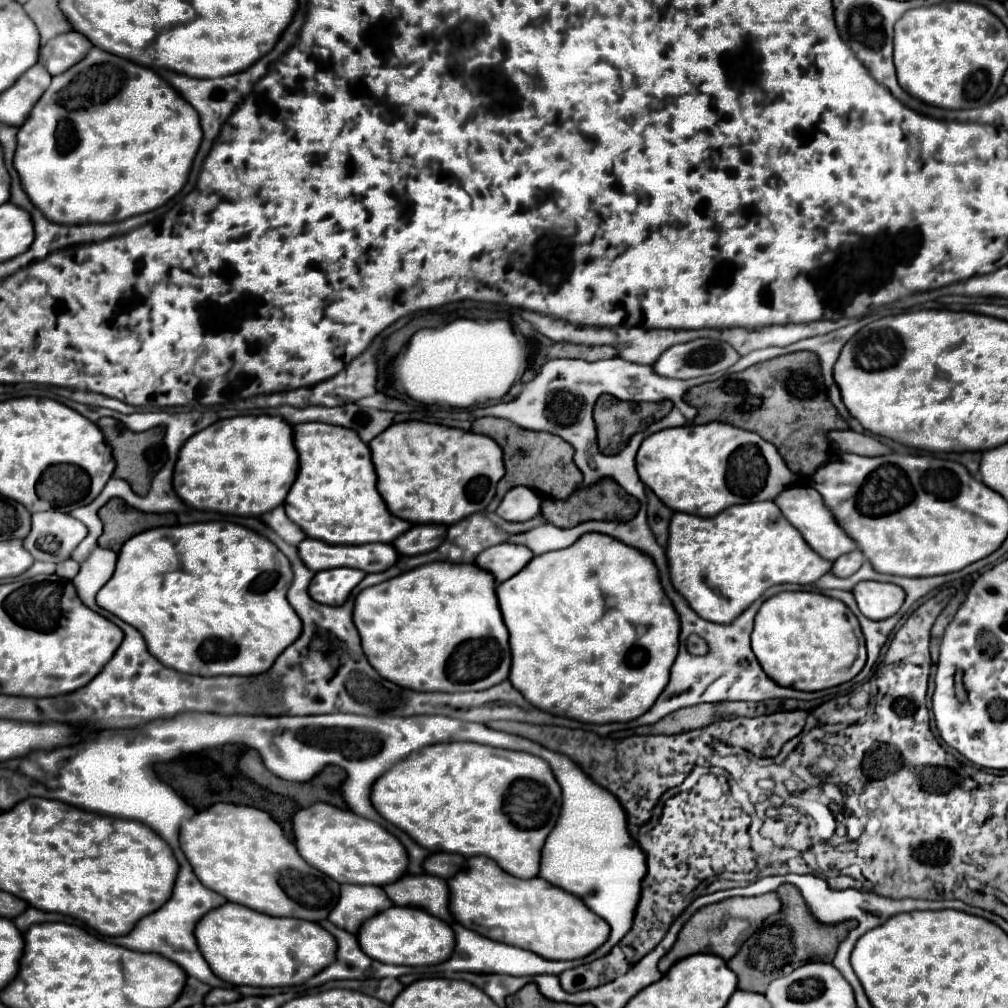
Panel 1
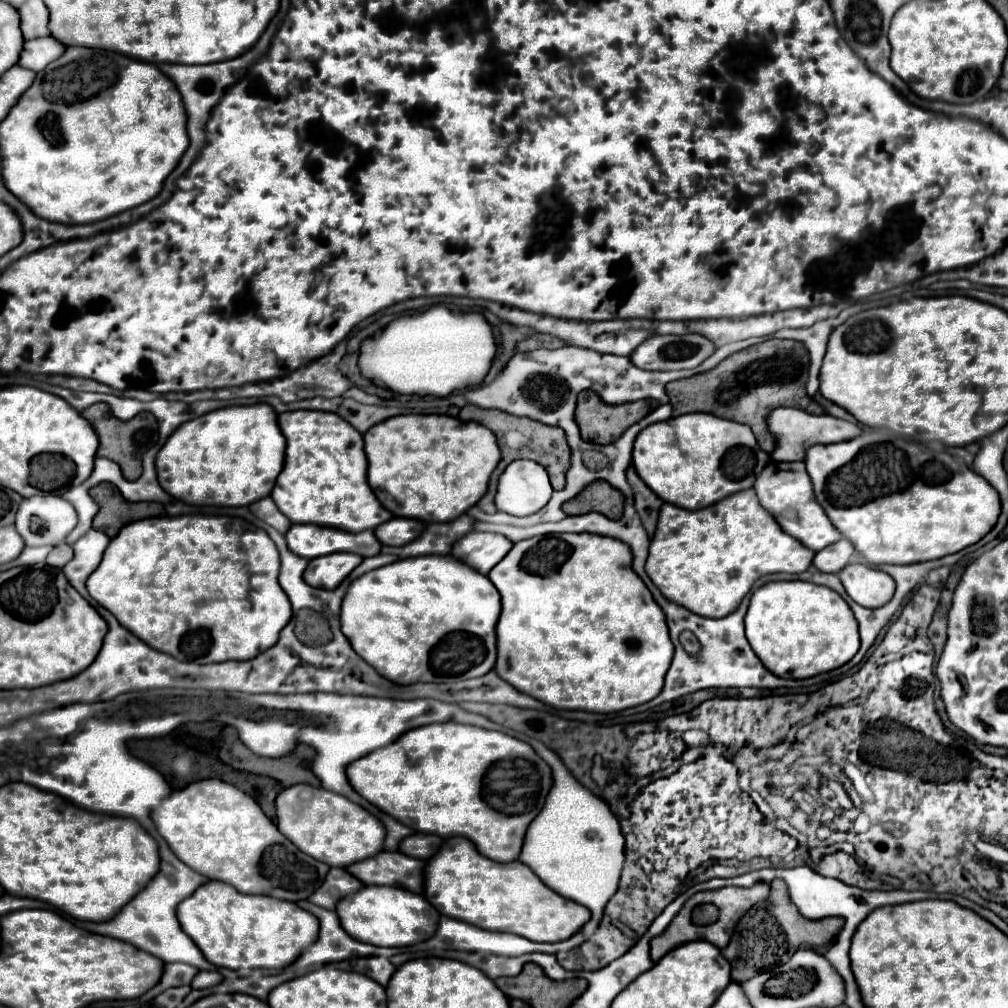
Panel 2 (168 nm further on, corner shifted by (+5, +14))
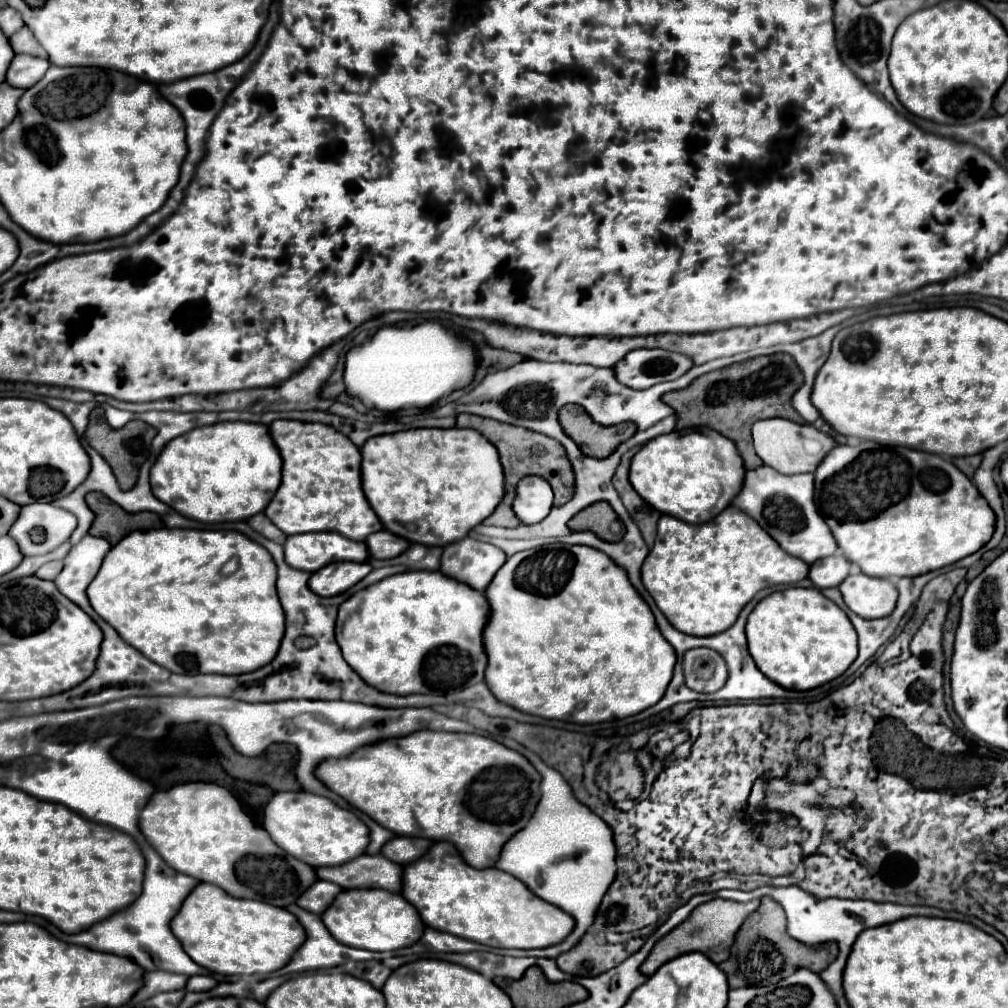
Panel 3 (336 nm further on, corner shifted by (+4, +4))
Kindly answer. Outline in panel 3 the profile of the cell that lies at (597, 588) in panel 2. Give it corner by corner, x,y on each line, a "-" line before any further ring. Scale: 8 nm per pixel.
552,543
552,545
520,551
506,559
506,563
494,575
492,583
486,587
484,597
490,607
488,623
484,627
484,651
488,655
488,667
486,667
484,681
500,703
506,703
522,713
536,715
542,719
558,719
558,721
568,721
568,723
578,723
578,725
590,725
590,723
604,723
604,721
636,715
644,711
646,707
656,705
662,699
672,679
672,669
676,663
674,649
670,647
670,643
666,643
666,639
658,631
650,607
644,603
638,591
630,585
626,571
618,567
616,563
612,563
610,559
606,559
602,551
596,551
584,545
564,545
564,543

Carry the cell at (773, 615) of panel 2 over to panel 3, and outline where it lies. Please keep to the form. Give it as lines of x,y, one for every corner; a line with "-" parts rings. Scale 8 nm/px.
790,587
764,597
746,623
748,649
758,669
784,689
808,691
840,677
858,655
858,635
846,613
818,589

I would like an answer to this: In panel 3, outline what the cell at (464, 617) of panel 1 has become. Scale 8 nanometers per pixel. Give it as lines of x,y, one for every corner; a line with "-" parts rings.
408,571
400,573
394,577
386,577
358,593
354,593
350,599
346,599
340,609
338,609
338,621
336,621
336,643
340,645
340,651
346,659
346,663
374,689
382,693
394,693
394,695
410,695
410,693
430,693
430,695
440,695
440,691
446,689
462,689
462,687
472,687
480,681
484,681
484,669
486,669
486,653
482,647
482,629
488,619
488,605
486,597
478,591
474,591
468,585
462,585
454,579
448,579
440,571

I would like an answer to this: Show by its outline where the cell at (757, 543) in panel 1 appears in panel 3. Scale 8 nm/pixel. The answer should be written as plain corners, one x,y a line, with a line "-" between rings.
724,509
718,523
690,525
662,515
654,549
642,565
642,583
674,629
710,637
726,631
742,607
764,587
802,581
808,565
782,551
762,527
738,509

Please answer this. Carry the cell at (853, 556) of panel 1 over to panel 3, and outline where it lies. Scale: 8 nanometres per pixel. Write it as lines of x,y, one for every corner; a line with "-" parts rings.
832,555
826,559
820,559
818,563
810,565
808,579
812,581
814,587
818,589
828,589
828,587
838,587
842,579
846,579
850,569
850,561
842,555

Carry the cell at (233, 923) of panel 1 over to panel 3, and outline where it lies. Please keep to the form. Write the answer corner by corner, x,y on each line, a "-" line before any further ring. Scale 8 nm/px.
198,883
184,899
170,929
194,963
220,975
266,975
290,961
306,933
298,919
280,907
262,901
236,899
212,883

